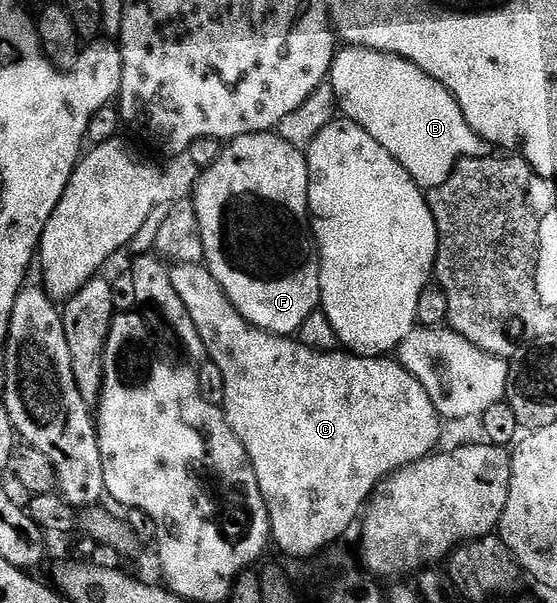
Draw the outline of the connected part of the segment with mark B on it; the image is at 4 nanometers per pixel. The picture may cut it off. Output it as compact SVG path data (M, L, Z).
M346 46L335 55L328 82L334 87L341 115L368 130L423 190L439 188L458 161L484 160L491 155L491 144L468 126L452 93L404 58Z

